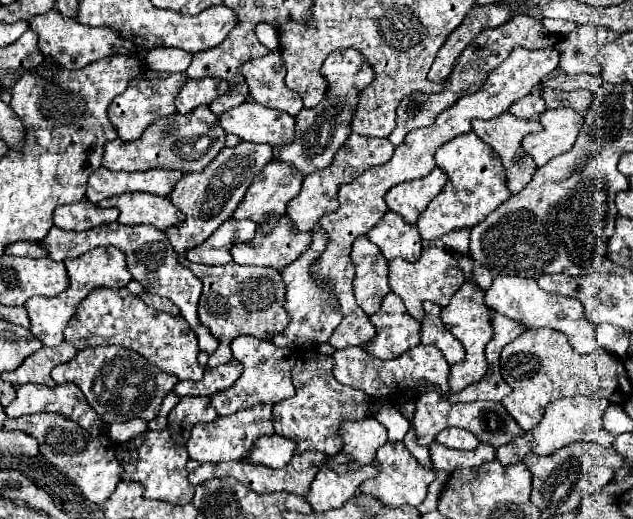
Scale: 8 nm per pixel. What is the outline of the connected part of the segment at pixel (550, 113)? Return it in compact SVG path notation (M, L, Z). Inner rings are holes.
M545 110L539 116L539 122L543 124L541 132L527 134L523 138L523 150L535 160L537 166L543 166L553 156L559 156L567 152L583 126L583 118L571 110Z

